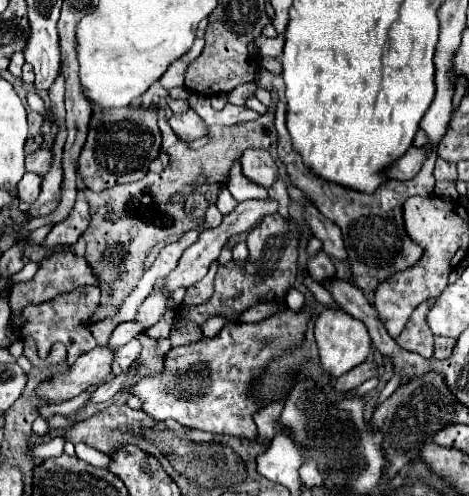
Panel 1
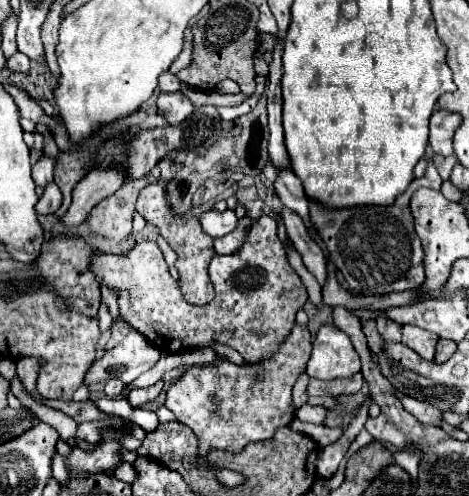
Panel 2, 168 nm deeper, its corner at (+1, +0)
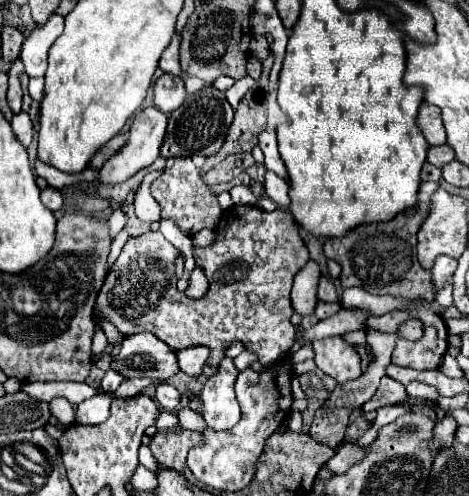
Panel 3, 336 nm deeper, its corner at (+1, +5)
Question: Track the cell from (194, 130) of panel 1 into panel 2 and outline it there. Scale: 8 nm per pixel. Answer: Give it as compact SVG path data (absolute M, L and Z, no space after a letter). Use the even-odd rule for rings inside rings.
M180 91L160 93L158 111L168 125L180 125L184 119L188 119L194 113L194 105Z

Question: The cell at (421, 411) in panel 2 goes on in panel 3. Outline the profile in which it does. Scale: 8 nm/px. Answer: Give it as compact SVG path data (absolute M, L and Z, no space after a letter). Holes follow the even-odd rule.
M384 376L380 380L380 388L376 390L376 394L364 404L364 412L370 412L370 410L378 410L386 404L396 404L396 402L402 402L406 400L406 390L400 382Z

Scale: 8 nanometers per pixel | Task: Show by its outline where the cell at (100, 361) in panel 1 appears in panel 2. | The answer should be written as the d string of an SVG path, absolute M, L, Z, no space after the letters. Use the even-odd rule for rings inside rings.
M132 331L120 345L108 349L102 359L96 359L88 367L84 383L90 385L118 377L126 385L130 385L140 373L152 369L158 359L160 351L154 347L154 343L150 343L144 335Z

